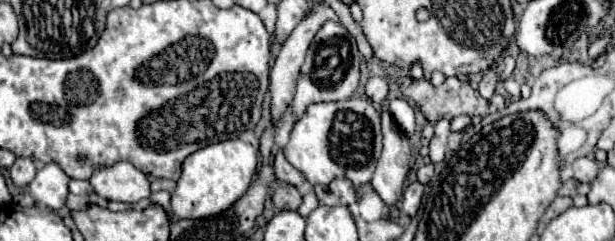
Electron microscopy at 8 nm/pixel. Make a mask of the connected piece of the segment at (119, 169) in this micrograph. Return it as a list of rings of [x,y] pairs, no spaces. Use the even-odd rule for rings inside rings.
[[[119,161],[111,167],[95,167],[89,181],[95,193],[109,201],[137,203],[151,195],[147,175],[127,161]]]

